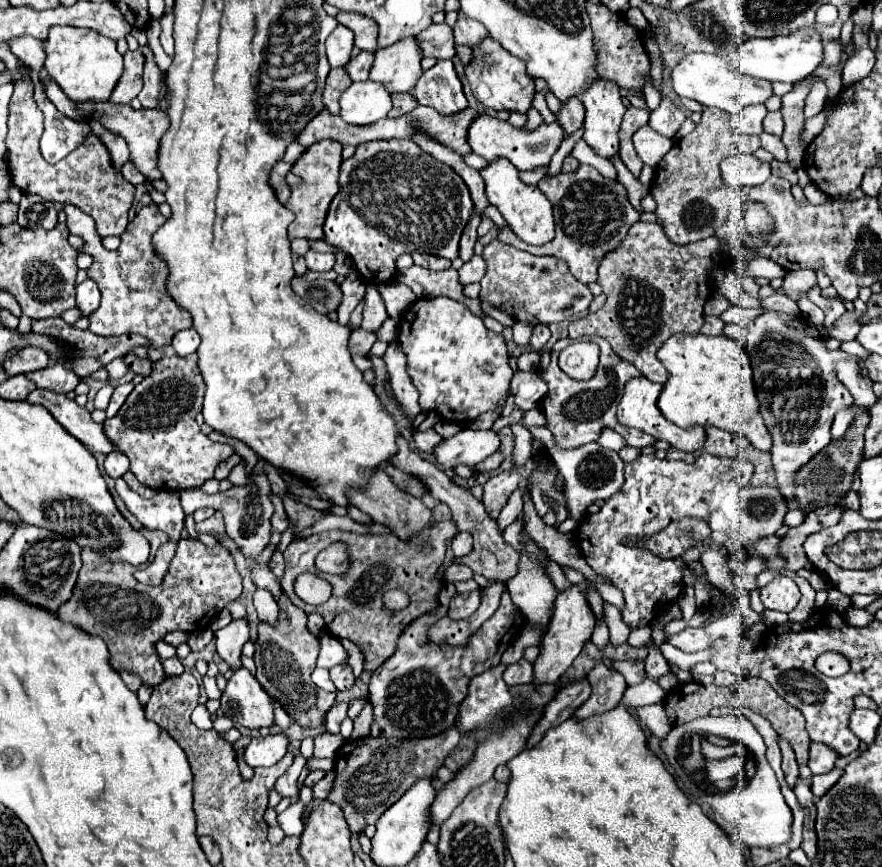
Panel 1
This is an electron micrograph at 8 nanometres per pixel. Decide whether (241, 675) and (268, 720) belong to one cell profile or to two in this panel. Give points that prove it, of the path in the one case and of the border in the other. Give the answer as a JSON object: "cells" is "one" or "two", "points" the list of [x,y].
{"cells":"one","points":[[250,699],[264,709]]}

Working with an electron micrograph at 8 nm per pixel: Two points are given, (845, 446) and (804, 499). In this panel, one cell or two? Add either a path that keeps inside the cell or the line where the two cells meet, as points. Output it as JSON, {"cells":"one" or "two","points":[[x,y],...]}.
{"cells":"one","points":[[830,478]]}

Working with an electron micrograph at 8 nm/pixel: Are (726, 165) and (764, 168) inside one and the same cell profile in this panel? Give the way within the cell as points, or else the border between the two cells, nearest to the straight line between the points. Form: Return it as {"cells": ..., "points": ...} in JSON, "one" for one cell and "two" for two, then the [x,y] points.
{"cells":"one","points":[[761,172]]}

